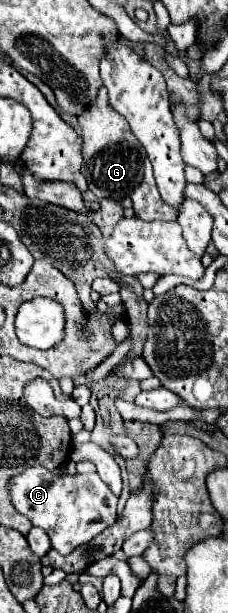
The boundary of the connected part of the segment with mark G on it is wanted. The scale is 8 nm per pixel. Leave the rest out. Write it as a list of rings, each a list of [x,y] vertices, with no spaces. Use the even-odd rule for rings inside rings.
[[[102,87],[96,103],[78,117],[82,127],[82,175],[88,179],[88,189],[96,197],[108,197],[122,201],[132,195],[132,191],[144,179],[144,159],[146,151],[140,147],[140,141],[132,135],[124,115],[112,109],[108,101],[108,91]]]

